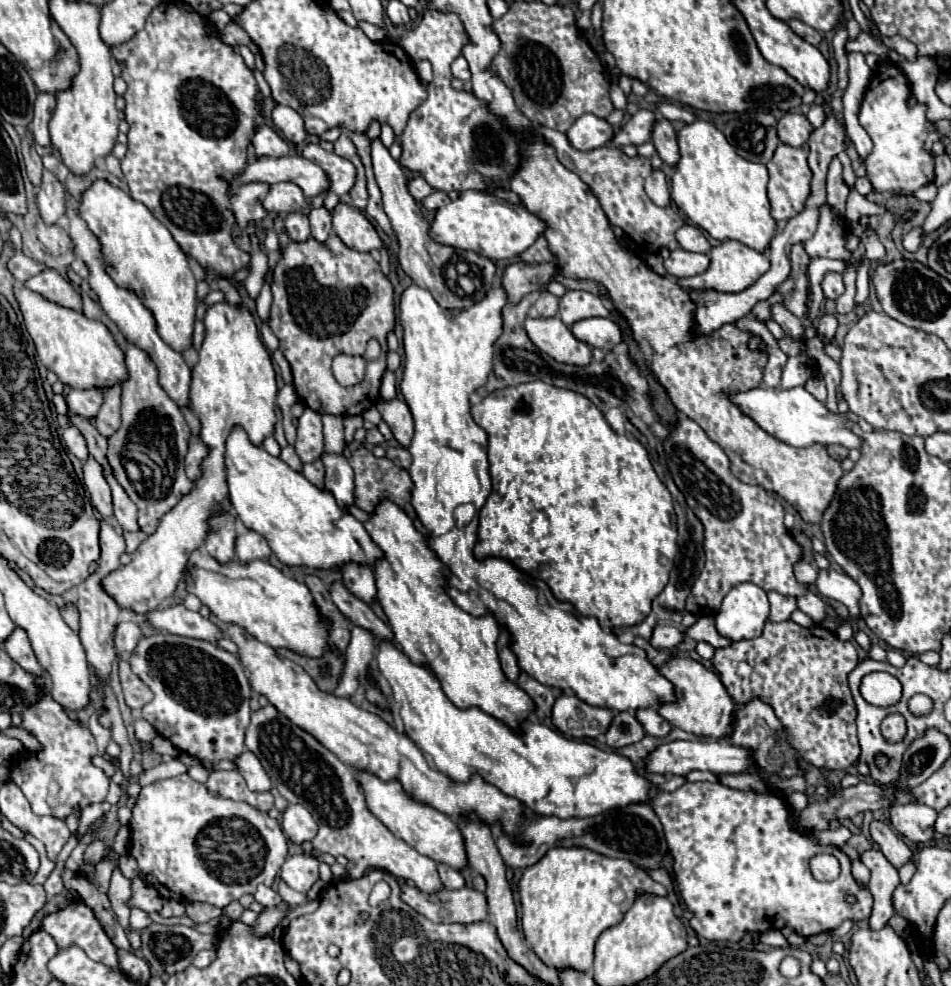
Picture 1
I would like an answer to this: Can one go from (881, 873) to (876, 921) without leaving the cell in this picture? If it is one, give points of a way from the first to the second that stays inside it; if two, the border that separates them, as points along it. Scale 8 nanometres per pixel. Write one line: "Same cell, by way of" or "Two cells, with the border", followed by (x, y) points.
Same cell, by way of (883, 905)

